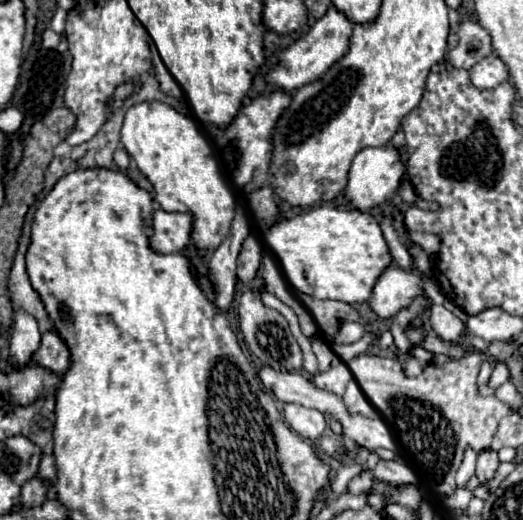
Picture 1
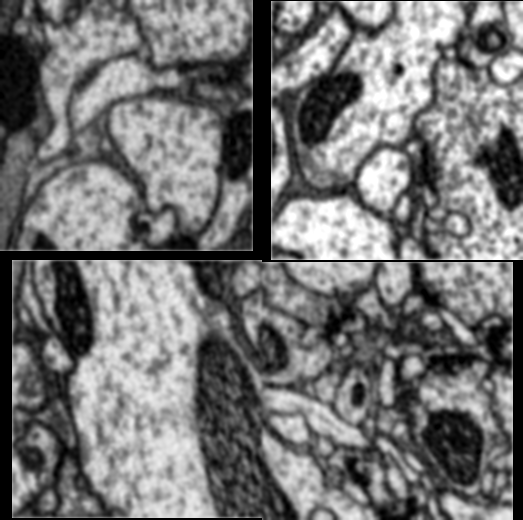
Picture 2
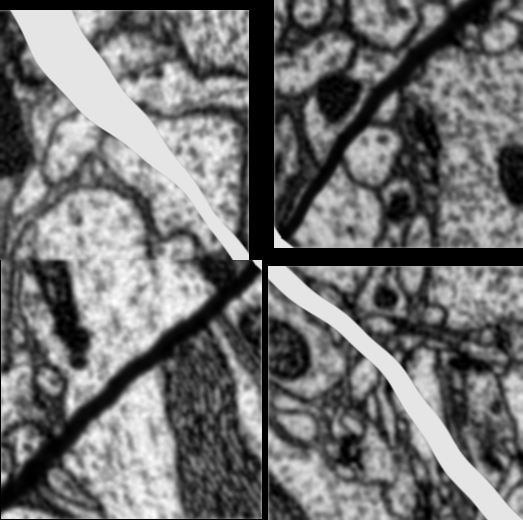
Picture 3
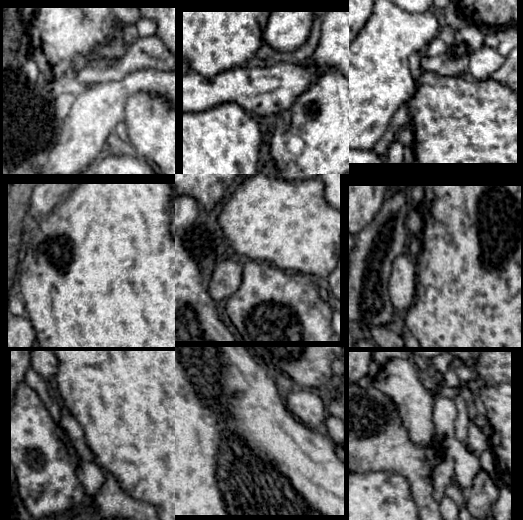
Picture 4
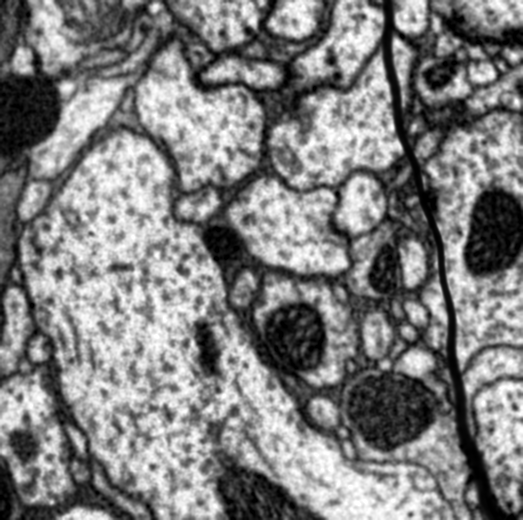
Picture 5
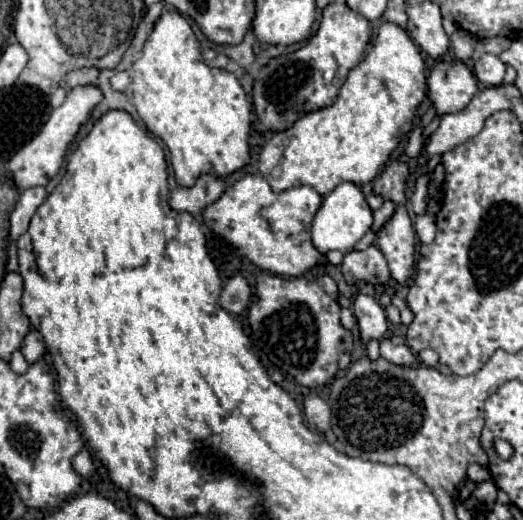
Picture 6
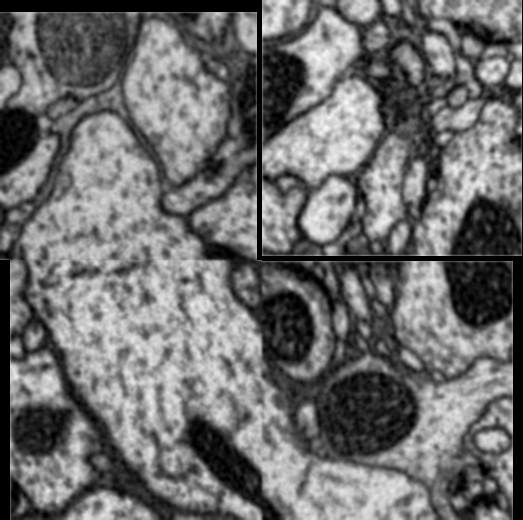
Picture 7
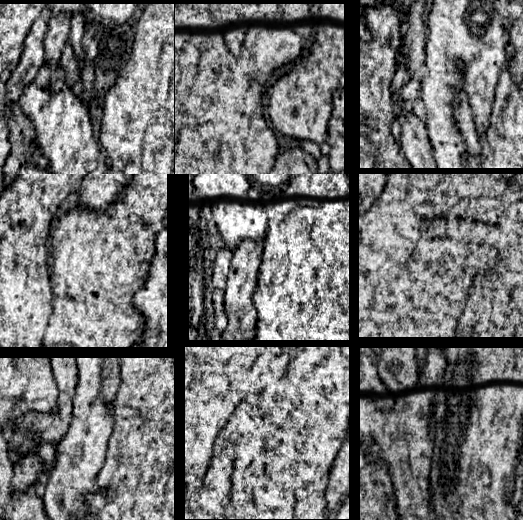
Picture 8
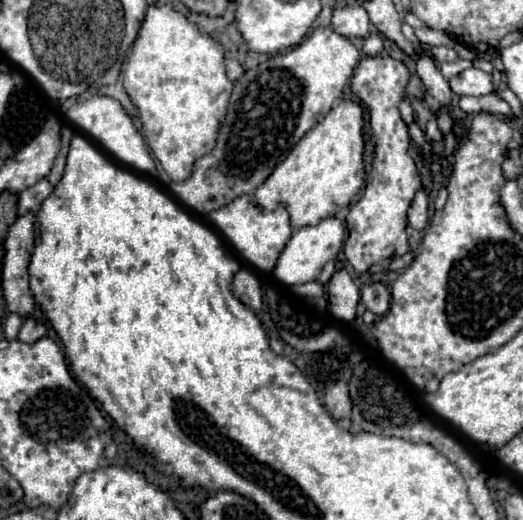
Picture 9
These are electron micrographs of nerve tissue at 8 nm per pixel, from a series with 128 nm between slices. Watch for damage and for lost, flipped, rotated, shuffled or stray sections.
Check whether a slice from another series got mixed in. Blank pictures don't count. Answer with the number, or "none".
8

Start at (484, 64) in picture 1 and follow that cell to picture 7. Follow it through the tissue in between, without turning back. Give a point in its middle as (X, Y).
(493, 71)

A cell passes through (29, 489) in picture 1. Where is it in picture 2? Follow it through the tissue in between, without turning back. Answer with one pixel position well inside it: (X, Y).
(48, 502)

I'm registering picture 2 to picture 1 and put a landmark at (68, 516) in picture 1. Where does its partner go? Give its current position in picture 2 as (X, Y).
(88, 512)

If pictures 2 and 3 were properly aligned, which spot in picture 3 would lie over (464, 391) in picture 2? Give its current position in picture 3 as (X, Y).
(481, 377)

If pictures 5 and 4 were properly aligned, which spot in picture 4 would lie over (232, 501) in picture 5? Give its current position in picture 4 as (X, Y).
(231, 490)

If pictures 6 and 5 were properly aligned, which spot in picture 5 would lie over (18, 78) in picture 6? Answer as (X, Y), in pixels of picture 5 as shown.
(22, 77)

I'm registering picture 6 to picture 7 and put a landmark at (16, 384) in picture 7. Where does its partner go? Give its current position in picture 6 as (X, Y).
(11, 389)

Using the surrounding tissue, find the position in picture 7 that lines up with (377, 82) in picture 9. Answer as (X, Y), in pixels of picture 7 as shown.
(381, 72)

